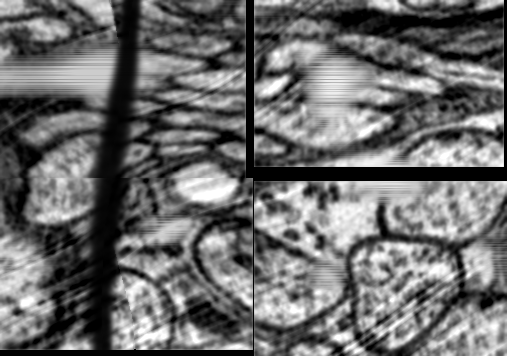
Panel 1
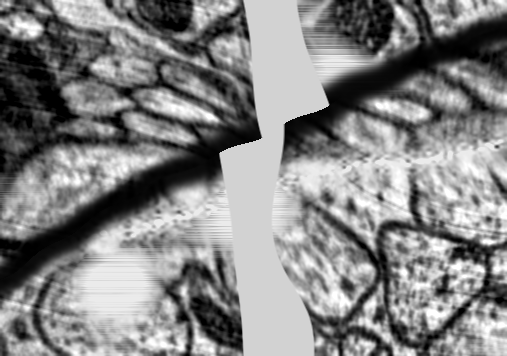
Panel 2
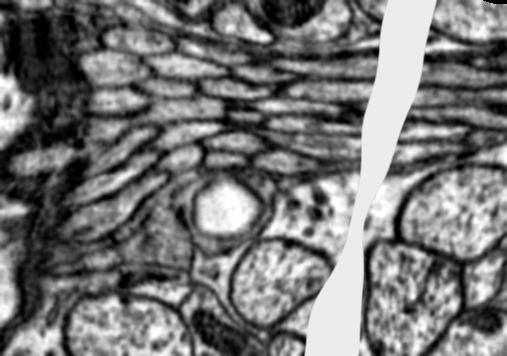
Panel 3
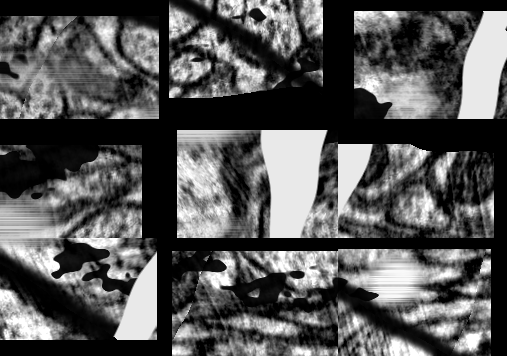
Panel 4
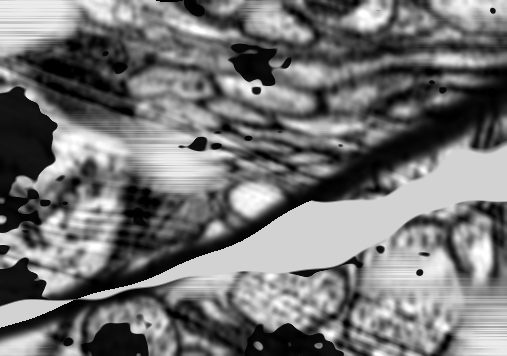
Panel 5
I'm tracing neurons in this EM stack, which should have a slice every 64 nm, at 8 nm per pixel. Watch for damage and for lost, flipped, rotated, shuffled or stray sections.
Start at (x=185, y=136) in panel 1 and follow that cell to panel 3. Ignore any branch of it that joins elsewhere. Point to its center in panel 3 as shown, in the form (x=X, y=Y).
(x=248, y=144)

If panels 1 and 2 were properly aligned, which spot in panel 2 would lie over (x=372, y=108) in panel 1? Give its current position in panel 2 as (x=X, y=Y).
(x=385, y=117)

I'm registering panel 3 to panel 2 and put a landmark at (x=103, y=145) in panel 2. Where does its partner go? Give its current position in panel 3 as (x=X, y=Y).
(x=102, y=116)

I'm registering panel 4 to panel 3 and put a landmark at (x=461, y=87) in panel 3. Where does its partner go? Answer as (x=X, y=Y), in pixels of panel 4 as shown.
(x=298, y=345)

